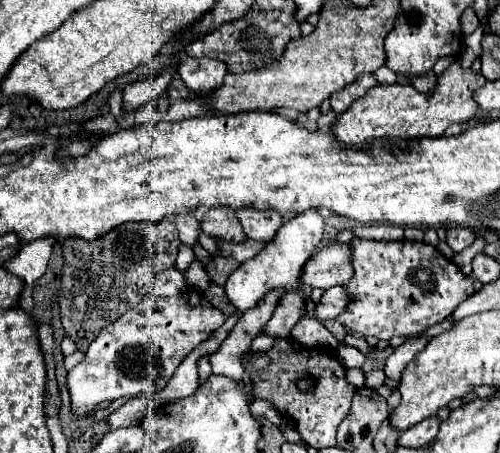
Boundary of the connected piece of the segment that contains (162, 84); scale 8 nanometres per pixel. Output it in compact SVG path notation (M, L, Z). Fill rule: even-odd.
M170 67L168 71L164 71L164 75L156 77L154 81L138 81L134 85L128 85L123 89L123 103L124 109L127 112L134 112L136 107L144 105L148 99L162 95L166 91L166 87L170 85L170 71L174 67Z

